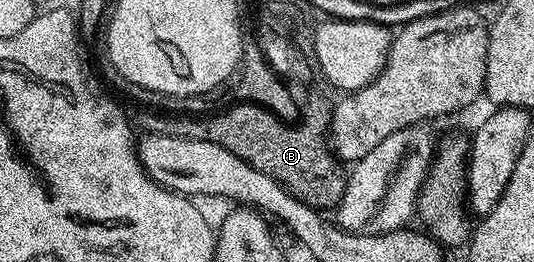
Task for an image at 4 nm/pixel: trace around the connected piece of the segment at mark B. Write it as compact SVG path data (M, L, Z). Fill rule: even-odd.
M323 100L309 101L307 108L305 104L305 115L301 120L301 123L306 126L307 132L287 132L291 124L280 120L278 116L267 111L266 108L262 108L260 112L255 112L255 109L258 107L256 104L246 102L237 104L236 108L229 109L230 107L228 107L218 114L211 114L206 118L196 118L190 114L170 114L171 116L151 114L155 116L148 118L146 131L160 136L184 136L194 140L208 140L217 146L225 146L225 150L229 150L229 154L237 154L237 158L249 162L249 166L269 174L269 178L273 178L278 184L288 188L299 200L304 200L310 208L318 208L320 210L334 209L343 197L347 176L344 170L342 172L339 169L341 167L340 161L335 153L332 152L329 143L332 105L330 103L327 105Z

